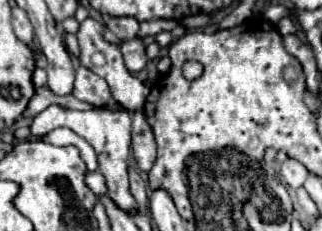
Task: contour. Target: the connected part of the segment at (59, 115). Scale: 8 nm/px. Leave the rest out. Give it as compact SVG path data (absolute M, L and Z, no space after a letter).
M51 105L33 119L31 133L35 137L43 137L57 127L69 127L95 149L97 161L99 161L99 171L105 175L105 181L107 181L107 195L123 211L135 213L137 207L135 207L135 199L131 199L131 193L129 193L129 171L127 171L127 167L129 167L127 159L129 159L129 151L131 151L131 113L125 109L121 109L121 111L109 111L109 109L73 111L73 109L65 109L59 105Z

